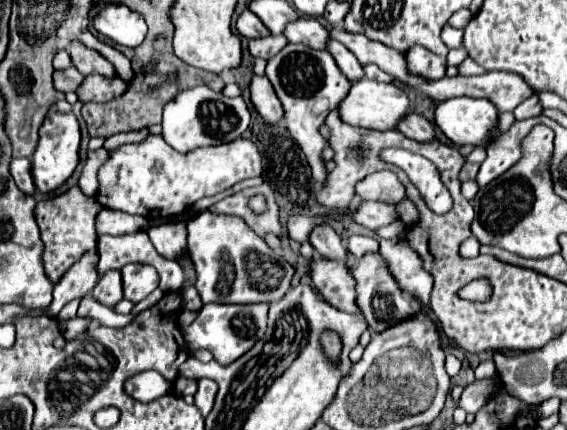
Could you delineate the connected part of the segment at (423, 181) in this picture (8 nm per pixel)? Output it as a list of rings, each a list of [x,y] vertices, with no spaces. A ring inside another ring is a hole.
[[[384,148],[380,152],[380,158],[388,164],[400,166],[408,174],[408,178],[424,196],[424,201],[434,213],[442,215],[452,208],[451,195],[440,180],[434,164],[404,148]]]

